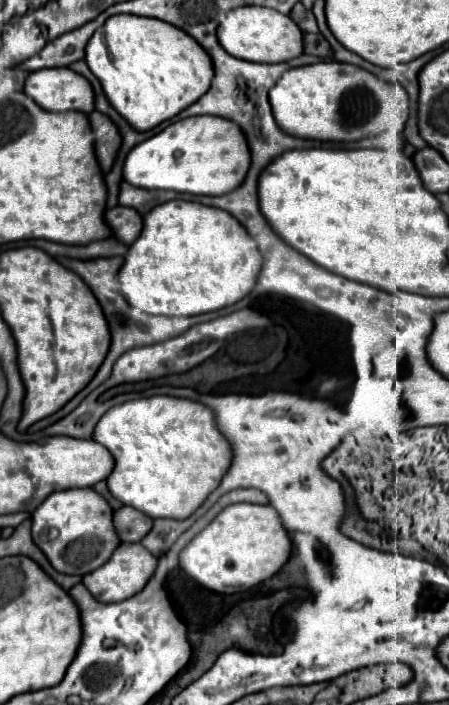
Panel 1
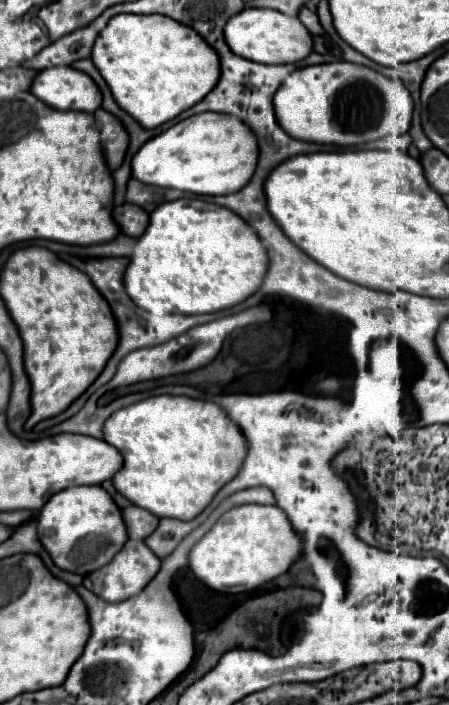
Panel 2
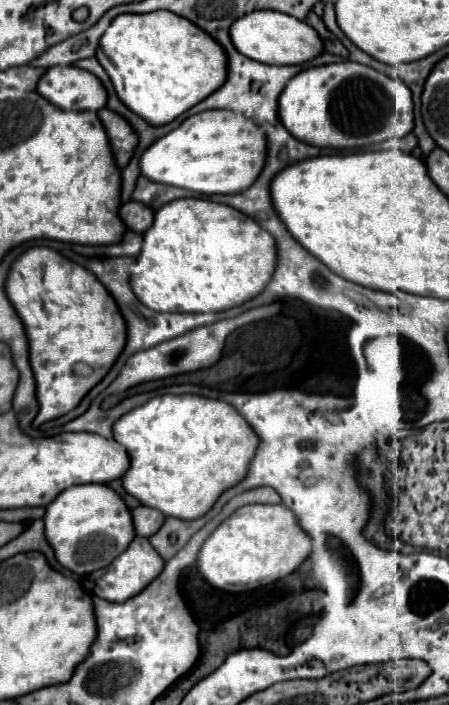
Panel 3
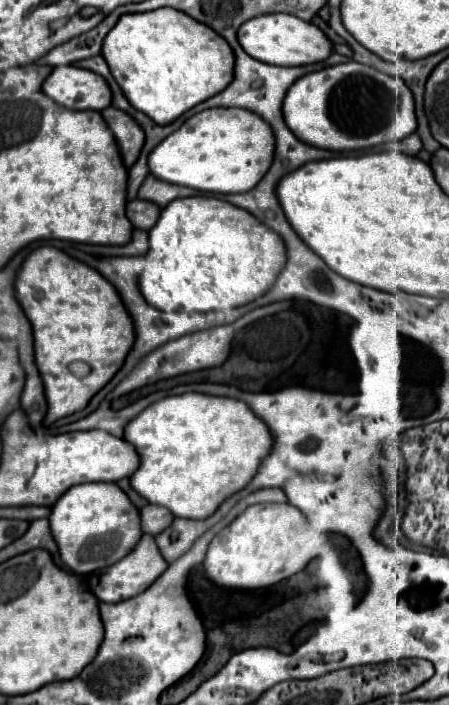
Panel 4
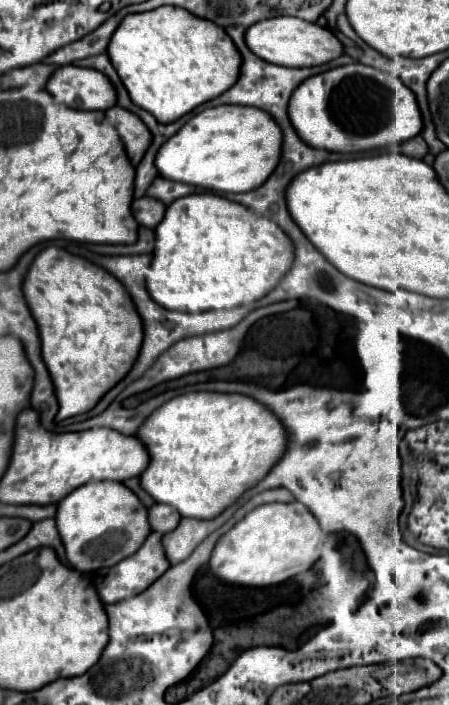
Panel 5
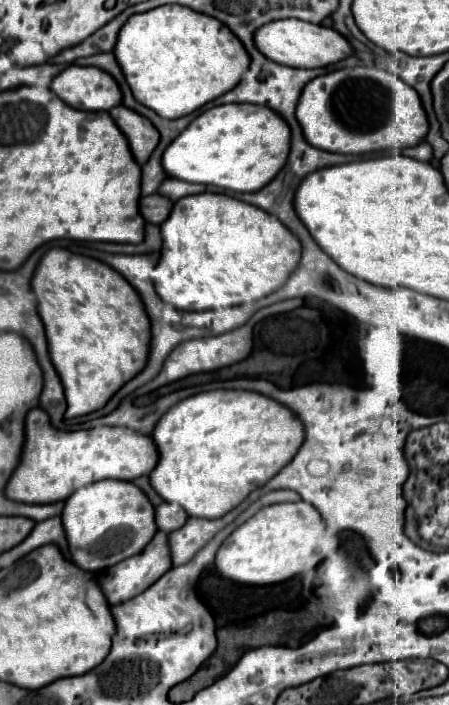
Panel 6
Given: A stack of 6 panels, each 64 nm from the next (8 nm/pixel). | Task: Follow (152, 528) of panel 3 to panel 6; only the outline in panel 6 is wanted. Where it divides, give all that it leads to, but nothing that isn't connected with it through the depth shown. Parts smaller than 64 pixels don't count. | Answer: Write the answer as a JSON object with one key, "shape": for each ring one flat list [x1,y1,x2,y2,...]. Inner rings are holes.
{"shape":[[162,502,160,506,156,506,156,526,158,526,158,530,162,530,166,534,180,528,186,522,186,518,188,518,188,514,178,504]]}

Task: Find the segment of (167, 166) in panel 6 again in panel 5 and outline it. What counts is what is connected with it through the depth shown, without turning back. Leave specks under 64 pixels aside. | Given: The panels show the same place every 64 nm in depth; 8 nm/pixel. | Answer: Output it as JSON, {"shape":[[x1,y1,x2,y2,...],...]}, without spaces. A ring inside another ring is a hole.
{"shape":[[214,106,192,116,168,138,154,160,162,178,216,192,248,192,258,188,280,158,280,128,258,108]]}

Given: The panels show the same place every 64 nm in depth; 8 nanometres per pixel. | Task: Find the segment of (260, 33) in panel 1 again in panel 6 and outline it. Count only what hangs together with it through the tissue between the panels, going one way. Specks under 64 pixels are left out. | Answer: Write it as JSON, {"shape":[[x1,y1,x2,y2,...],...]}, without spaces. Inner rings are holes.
{"shape":[[298,18,274,20,274,22,260,26,254,32,254,44,266,58,270,58,276,64,290,66,290,68,322,68,322,66,328,66,342,58,352,56,352,46,336,30,324,28,320,24,310,24]]}

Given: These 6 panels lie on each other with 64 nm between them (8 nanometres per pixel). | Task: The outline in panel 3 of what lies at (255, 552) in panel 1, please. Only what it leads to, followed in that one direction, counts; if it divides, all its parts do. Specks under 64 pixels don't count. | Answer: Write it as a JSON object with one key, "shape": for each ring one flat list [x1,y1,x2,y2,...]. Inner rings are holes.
{"shape":[[248,504,228,516,202,544,196,556,198,572,214,588,224,592,246,592,292,574,310,554,312,538,296,524,292,512,282,504]]}

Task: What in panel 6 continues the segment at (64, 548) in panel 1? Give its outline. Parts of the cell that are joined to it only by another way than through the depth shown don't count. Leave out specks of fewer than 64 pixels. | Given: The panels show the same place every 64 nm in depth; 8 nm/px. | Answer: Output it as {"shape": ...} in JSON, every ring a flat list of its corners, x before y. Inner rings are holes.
{"shape":[[102,480,74,492,62,510,62,526,68,538,72,562,88,572,98,572,140,552,156,534,154,508,132,482]]}

